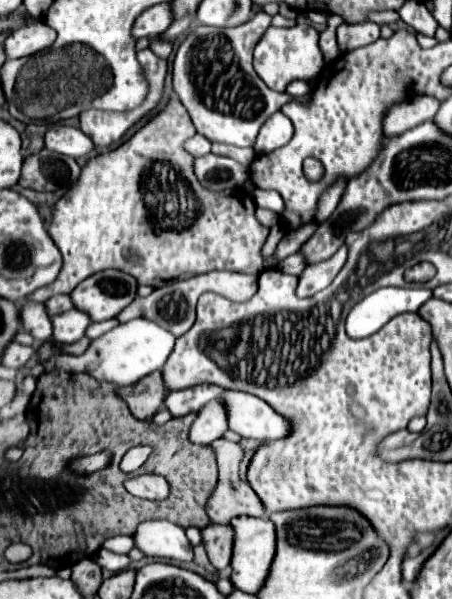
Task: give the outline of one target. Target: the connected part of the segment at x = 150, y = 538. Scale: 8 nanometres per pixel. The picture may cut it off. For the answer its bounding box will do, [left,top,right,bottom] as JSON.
[132,520,192,562]

